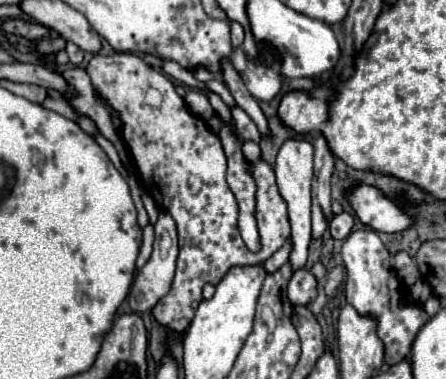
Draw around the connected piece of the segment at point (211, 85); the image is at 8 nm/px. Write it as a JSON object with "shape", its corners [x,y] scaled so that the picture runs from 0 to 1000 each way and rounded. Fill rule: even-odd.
{"shape":[[[471,211],[471,216],[462,216],[462,232],[466,232],[471,243],[480,243],[480,248],[489,248],[511,280],[525,280],[525,259],[520,259],[520,248],[511,243],[511,232],[507,232],[493,211]]]}

